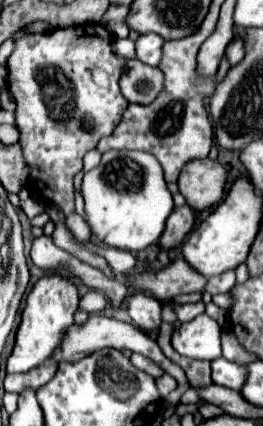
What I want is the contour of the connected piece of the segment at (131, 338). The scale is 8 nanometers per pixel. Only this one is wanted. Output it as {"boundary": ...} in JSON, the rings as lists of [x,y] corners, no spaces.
{"boundary":[[[90,316],[84,326],[76,326],[76,324],[74,324],[70,336],[66,336],[66,344],[62,344],[62,352],[58,352],[58,356],[54,356],[54,360],[56,360],[56,362],[62,362],[62,360],[80,360],[80,358],[86,358],[90,352],[96,352],[98,348],[116,348],[116,350],[120,350],[120,352],[124,352],[124,350],[138,352],[138,354],[150,358],[154,364],[158,364],[166,374],[174,376],[174,378],[178,380],[178,388],[176,388],[176,392],[172,392],[172,394],[168,396],[168,400],[166,400],[164,406],[170,406],[170,404],[178,402],[180,396],[188,390],[186,374],[182,372],[180,366],[172,364],[172,362],[162,354],[162,350],[160,350],[160,346],[156,344],[156,340],[148,338],[148,336],[146,336],[144,332],[140,332],[136,326],[132,326],[132,324],[128,324],[128,322],[120,322],[120,320],[116,320],[116,318],[108,318],[108,316]]]}

